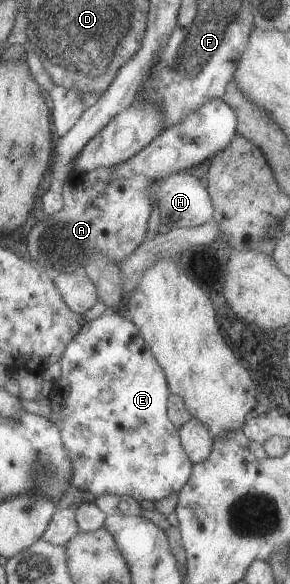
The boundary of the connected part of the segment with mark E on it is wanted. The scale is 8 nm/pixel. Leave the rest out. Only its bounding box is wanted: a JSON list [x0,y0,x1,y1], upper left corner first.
[55,310,192,502]

